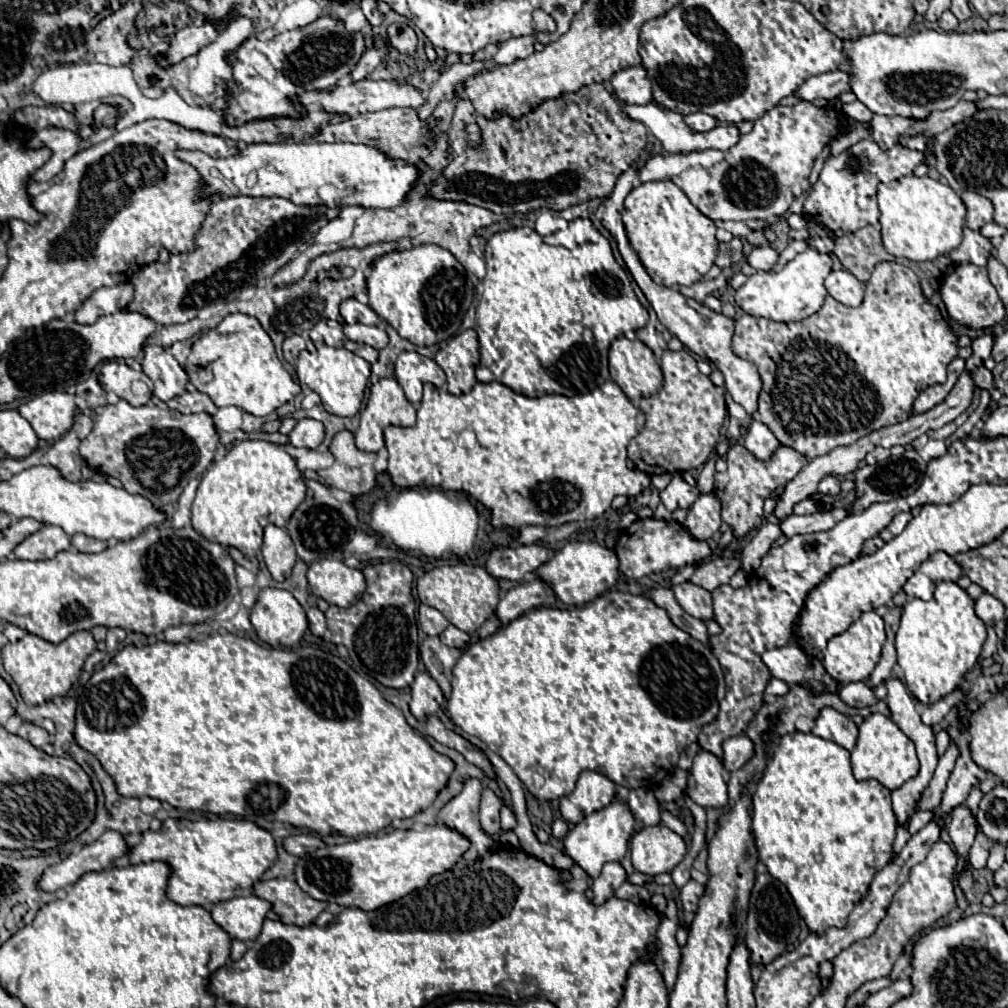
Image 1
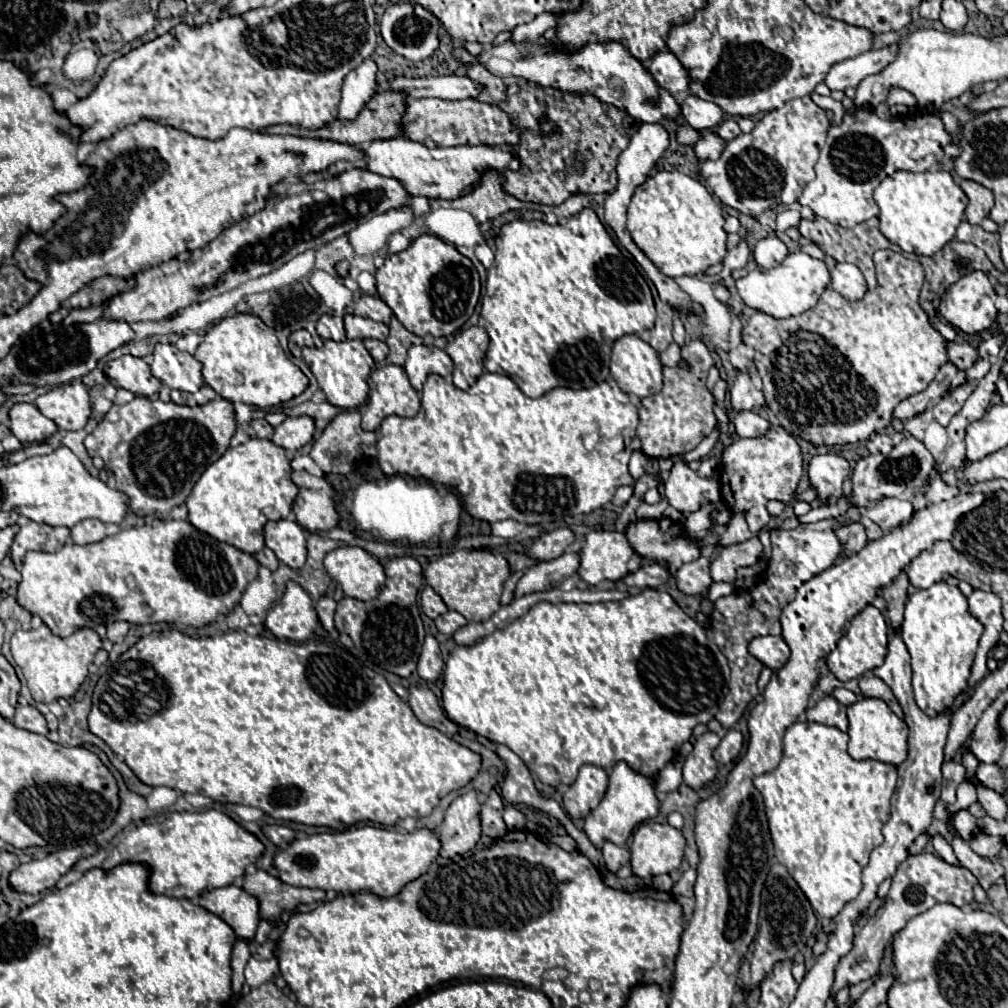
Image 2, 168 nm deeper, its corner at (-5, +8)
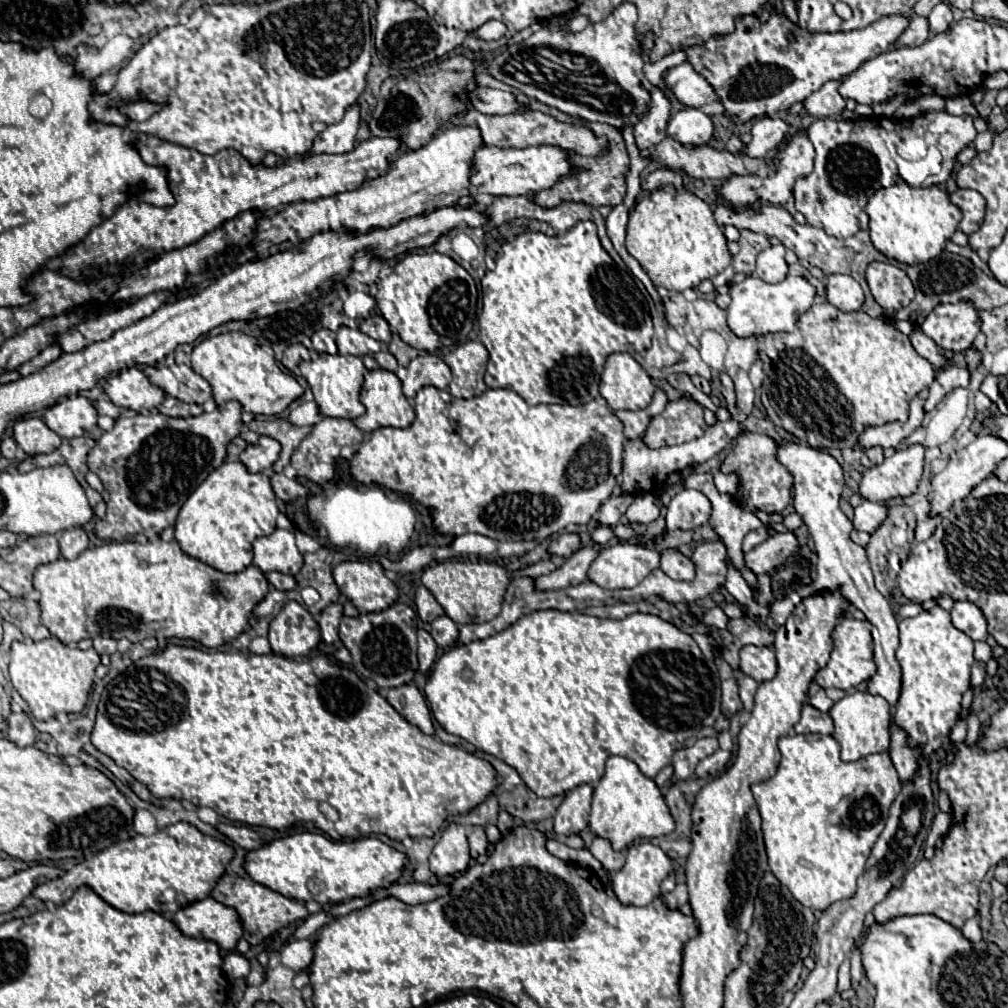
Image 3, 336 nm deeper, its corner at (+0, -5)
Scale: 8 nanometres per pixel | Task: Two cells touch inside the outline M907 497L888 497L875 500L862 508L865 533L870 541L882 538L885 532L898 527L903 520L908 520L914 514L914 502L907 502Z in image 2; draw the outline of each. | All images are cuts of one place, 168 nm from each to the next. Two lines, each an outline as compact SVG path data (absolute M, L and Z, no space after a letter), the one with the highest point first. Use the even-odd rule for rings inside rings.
M882 496L882 499L875 500L862 508L863 516L878 524L885 532L891 531L914 514L914 502L907 502L906 498Z
M862 517L860 519L860 522L863 523L863 527L865 528L865 533L867 534L870 541L877 540L878 538L882 538L885 534L885 531L881 529L878 524L875 524L875 522L872 522L872 520Z

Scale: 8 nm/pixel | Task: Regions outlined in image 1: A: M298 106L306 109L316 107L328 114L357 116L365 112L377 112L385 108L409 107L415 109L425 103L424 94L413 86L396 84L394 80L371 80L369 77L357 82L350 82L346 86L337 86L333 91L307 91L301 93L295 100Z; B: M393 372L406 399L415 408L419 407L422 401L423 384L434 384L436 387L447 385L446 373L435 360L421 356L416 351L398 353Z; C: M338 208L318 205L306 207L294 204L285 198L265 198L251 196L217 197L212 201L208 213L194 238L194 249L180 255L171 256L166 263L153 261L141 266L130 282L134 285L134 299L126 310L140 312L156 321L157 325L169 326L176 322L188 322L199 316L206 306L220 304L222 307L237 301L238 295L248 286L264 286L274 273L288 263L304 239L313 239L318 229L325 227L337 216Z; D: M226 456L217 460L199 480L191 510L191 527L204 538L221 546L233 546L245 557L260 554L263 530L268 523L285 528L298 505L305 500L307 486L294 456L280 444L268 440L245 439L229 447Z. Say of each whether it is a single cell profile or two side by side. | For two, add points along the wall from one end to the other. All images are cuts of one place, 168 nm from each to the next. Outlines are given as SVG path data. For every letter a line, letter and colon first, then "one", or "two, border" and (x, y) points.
A: one
B: one
C: one
D: one

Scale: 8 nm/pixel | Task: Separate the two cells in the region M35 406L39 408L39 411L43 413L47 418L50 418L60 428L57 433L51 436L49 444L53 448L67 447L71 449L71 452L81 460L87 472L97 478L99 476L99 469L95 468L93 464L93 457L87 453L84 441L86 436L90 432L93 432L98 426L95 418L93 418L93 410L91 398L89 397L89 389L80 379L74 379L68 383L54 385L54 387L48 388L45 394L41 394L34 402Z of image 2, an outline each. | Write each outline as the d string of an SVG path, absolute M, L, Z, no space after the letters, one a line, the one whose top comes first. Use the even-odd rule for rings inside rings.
M80 379L48 388L34 404L61 430L80 430L94 414L89 389Z
M90 417L87 425L80 430L77 431L69 431L69 430L61 430L57 431L57 433L51 436L51 440L49 440L49 444L53 446L53 448L67 447L71 449L71 452L81 460L87 472L97 478L99 476L99 469L95 468L93 464L93 457L89 456L87 453L86 447L84 445L84 441L86 436L89 435L90 432L93 432L98 426L98 422L96 422L95 418Z

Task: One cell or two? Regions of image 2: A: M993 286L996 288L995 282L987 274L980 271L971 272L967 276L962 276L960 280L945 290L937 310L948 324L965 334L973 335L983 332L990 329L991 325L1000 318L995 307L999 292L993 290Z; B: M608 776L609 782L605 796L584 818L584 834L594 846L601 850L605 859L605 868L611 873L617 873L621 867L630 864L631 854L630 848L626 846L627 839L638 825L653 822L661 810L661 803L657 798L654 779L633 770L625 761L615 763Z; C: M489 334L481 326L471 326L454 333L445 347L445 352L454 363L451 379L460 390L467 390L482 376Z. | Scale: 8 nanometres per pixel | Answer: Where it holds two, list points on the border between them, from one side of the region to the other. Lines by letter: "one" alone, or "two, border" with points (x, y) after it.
A: one
B: two, border (625, 845), (619, 845), (607, 839), (600, 848)
C: one

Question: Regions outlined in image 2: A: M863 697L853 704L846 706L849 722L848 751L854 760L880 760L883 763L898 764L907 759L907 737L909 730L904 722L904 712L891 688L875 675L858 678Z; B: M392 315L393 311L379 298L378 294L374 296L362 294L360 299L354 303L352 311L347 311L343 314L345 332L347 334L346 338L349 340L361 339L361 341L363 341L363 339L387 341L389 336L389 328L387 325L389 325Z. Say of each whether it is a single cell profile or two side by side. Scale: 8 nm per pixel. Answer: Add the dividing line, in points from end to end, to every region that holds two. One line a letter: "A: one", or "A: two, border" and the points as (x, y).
A: two, border (863, 696), (879, 697), (903, 719)
B: two, border (351, 311), (356, 315), (369, 317), (386, 325)

